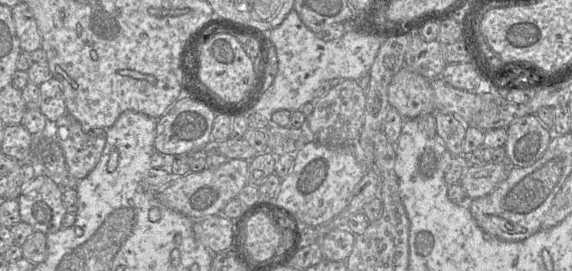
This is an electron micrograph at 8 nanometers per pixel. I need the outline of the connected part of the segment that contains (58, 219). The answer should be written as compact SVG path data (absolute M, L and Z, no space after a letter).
M39 172L17 197L21 221L46 235L62 228L67 213L63 189L48 175Z

